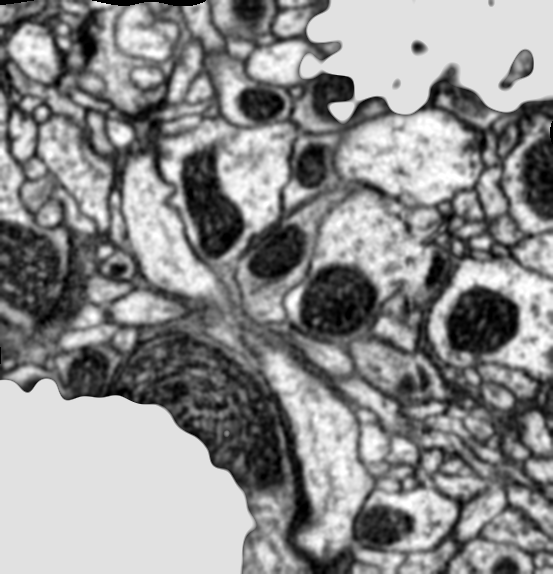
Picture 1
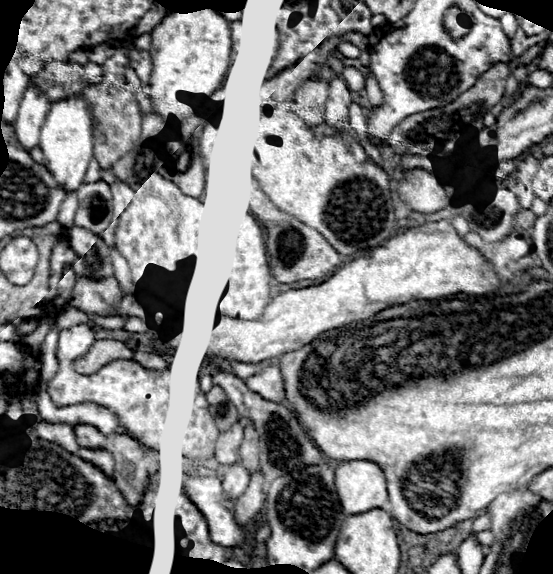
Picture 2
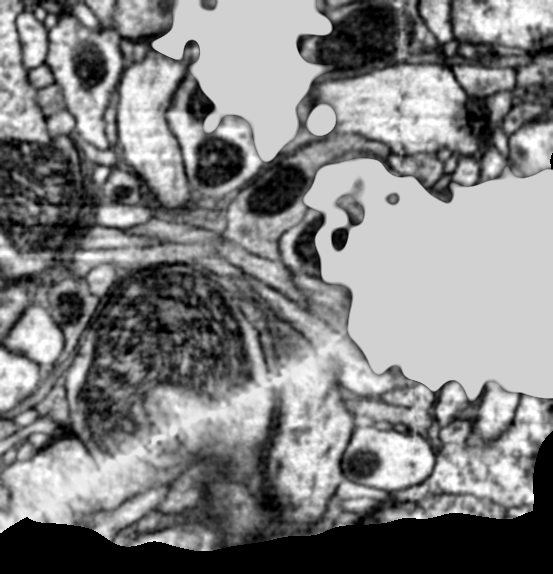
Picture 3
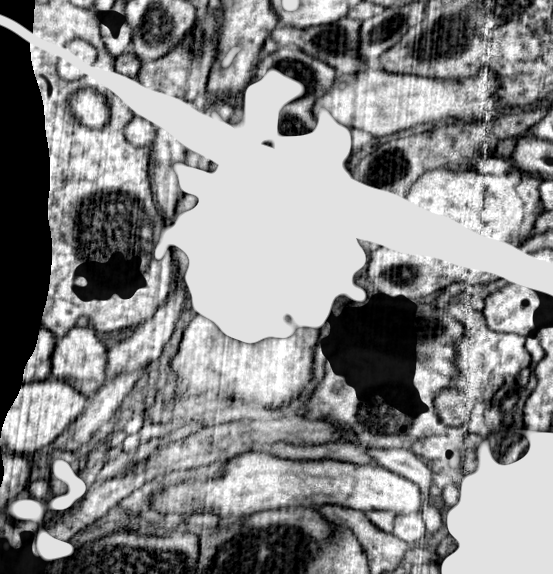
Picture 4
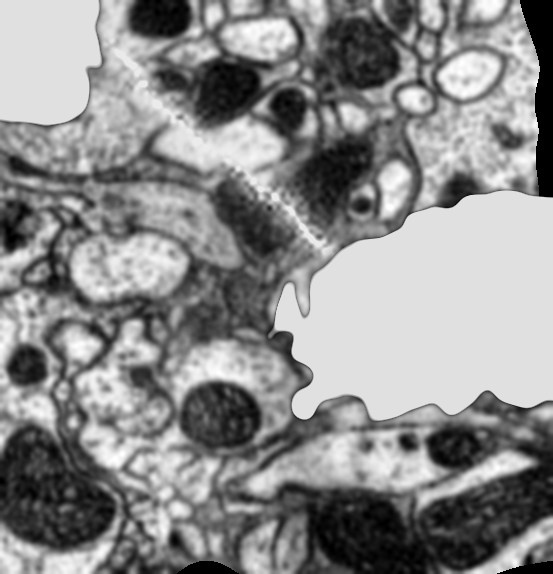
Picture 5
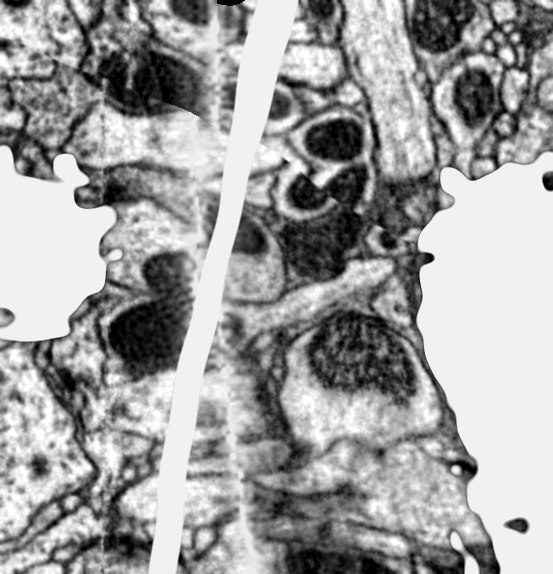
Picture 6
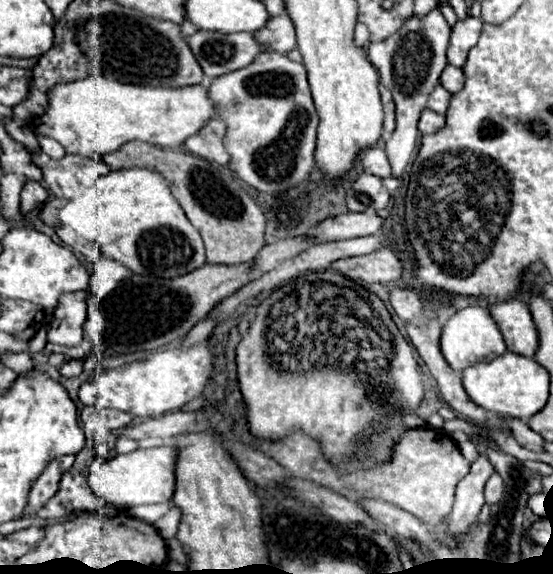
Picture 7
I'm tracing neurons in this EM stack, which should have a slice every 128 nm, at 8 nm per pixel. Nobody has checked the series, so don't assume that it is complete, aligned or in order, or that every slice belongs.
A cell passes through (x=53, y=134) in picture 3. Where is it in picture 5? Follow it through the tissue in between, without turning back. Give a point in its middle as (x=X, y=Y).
(x=415, y=100)

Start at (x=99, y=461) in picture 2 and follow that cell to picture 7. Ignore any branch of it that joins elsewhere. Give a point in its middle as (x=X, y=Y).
(x=439, y=99)

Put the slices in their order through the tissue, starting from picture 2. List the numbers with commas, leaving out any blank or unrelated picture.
2, 1, 3, 7, 6, 4, 5

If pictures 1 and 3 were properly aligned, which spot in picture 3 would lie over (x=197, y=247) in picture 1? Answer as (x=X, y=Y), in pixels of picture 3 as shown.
(x=193, y=179)

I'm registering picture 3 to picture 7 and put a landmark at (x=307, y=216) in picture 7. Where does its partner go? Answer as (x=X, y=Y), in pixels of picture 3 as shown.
(x=189, y=208)

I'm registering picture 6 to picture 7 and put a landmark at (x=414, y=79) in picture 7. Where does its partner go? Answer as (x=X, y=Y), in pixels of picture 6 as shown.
(x=471, y=132)

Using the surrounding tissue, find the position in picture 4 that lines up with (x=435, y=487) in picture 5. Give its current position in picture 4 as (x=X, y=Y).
(x=183, y=532)

